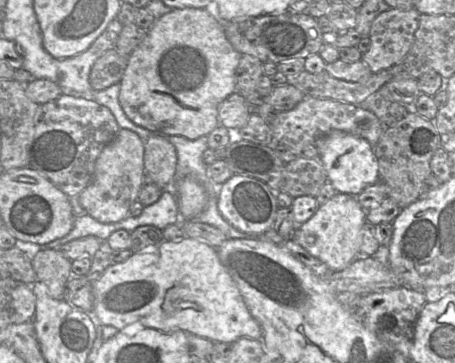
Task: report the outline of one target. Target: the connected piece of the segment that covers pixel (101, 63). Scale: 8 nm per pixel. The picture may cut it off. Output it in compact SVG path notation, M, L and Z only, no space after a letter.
M115 48L107 50L94 63L90 72L90 84L94 90L103 90L121 82L128 64L128 57L118 53Z

